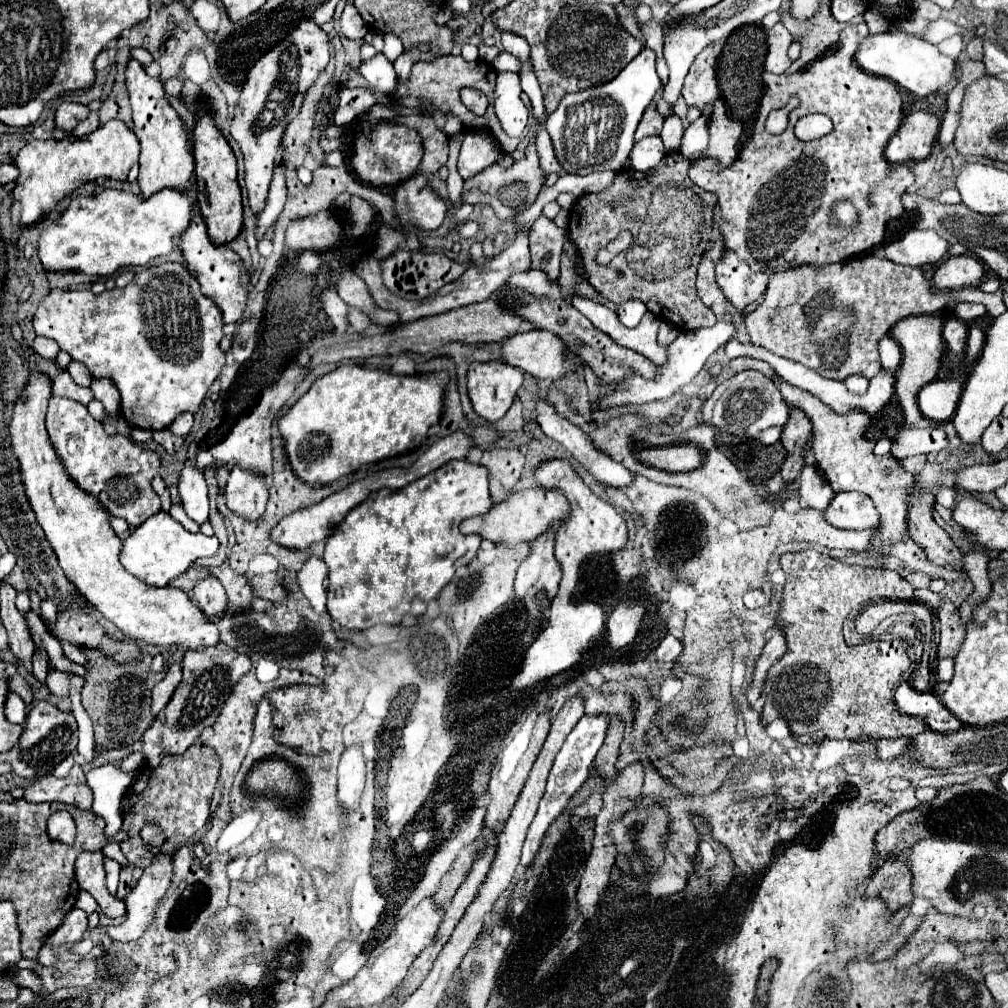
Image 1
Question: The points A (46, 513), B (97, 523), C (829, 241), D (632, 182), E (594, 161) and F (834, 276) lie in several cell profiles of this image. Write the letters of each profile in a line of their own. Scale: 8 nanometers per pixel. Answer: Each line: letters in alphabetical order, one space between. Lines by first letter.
A B
C
D
E
F

